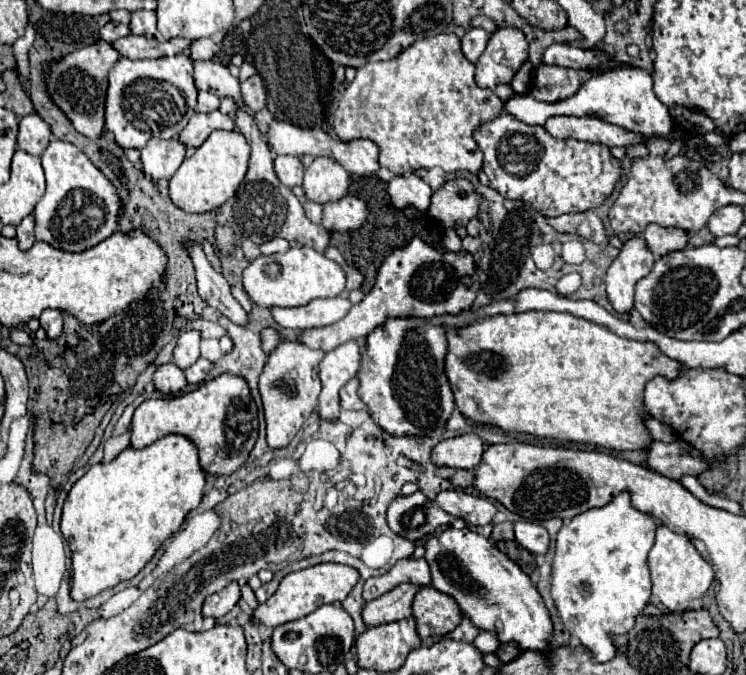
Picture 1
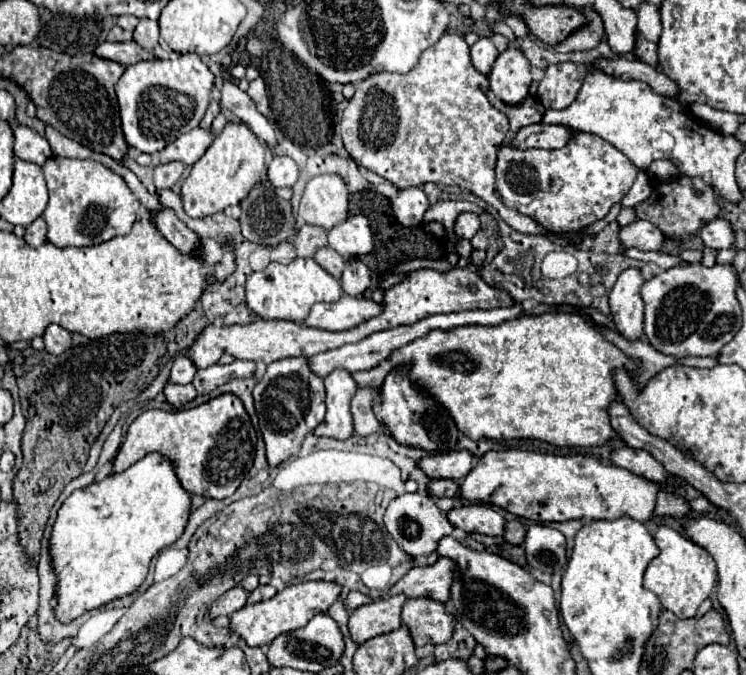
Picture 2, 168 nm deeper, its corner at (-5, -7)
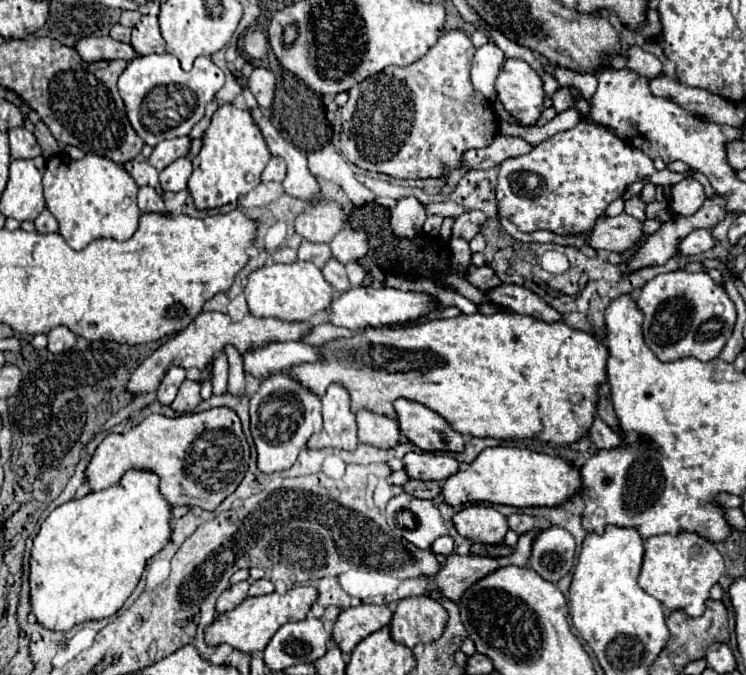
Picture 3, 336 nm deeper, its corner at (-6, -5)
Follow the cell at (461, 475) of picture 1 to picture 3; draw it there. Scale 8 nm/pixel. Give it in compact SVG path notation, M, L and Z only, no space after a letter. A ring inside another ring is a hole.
M410 480L404 484L404 492L416 496L416 498L428 498L434 500L442 494L442 486L438 482L424 482L424 480Z

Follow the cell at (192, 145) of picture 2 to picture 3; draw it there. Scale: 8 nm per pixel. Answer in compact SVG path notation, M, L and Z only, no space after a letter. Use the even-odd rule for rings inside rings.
M178 136L178 138L172 138L172 140L164 140L162 144L158 144L152 152L152 156L148 158L148 162L156 168L156 170L162 170L166 168L170 162L182 158L182 156L188 156L190 154L190 136Z

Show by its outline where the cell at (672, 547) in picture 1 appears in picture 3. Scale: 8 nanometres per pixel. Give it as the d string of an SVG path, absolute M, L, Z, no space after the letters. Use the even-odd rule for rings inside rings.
M680 532L676 536L660 534L646 540L646 554L638 584L642 590L658 598L668 610L684 610L688 616L702 616L710 588L720 580L722 572L724 560L710 540L694 532Z

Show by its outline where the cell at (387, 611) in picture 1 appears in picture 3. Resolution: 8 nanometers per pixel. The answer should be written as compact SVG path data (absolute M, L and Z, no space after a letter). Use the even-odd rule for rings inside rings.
M360 604L346 608L334 622L332 638L342 652L350 654L358 642L362 642L372 632L388 626L392 620L392 610L388 604Z

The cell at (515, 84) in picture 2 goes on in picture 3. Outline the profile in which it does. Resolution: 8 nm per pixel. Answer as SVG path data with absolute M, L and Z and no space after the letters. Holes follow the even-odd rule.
M508 58L504 62L496 80L496 92L504 108L522 126L532 126L544 108L542 80L524 60Z

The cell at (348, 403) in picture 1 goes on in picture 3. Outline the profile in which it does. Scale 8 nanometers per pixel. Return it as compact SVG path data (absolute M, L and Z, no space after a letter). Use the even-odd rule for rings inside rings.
M362 408L356 412L356 420L360 442L374 444L378 448L392 448L400 442L400 428L392 418Z

